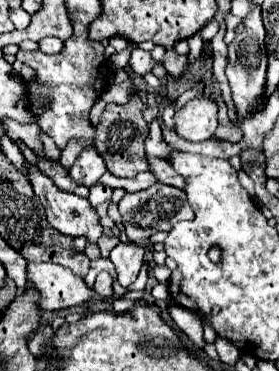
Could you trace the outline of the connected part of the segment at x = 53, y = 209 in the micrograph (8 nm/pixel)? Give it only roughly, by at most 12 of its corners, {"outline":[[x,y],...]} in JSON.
{"outline":[[32,163],[28,179],[64,235],[96,243],[102,225],[88,199],[62,191]]}

